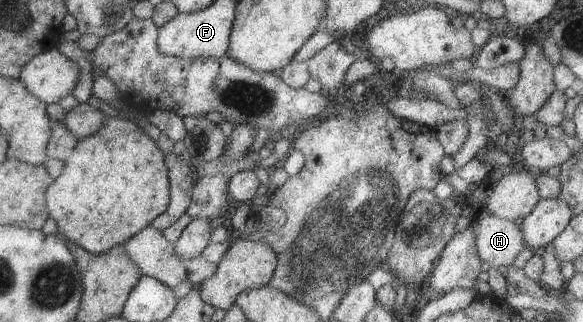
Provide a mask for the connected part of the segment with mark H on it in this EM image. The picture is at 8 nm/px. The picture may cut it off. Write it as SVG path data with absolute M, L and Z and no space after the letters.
M487 215L473 223L477 256L491 268L511 266L524 249L523 233L507 219Z

